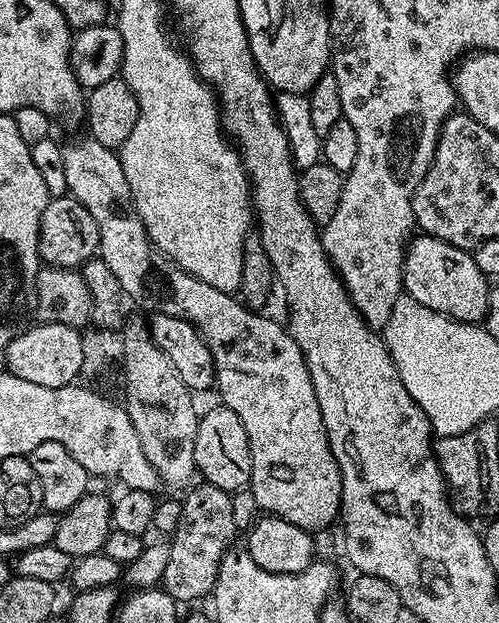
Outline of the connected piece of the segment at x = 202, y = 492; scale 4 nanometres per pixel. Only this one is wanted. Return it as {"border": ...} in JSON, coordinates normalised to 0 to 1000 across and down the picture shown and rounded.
{"border":[[[409,772],[395,777],[397,782],[381,780],[363,801],[367,823],[355,851],[337,867],[343,896],[335,900],[335,913],[327,913],[321,933],[327,947],[363,971],[385,961],[403,961],[409,955],[413,960],[425,950],[439,907],[469,876],[467,864],[479,859],[465,822],[467,795]]]}

